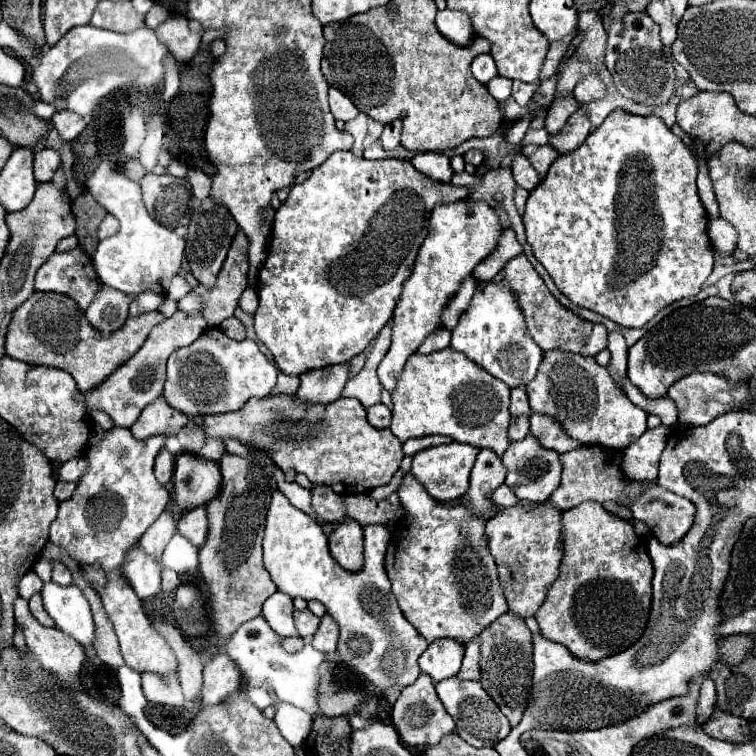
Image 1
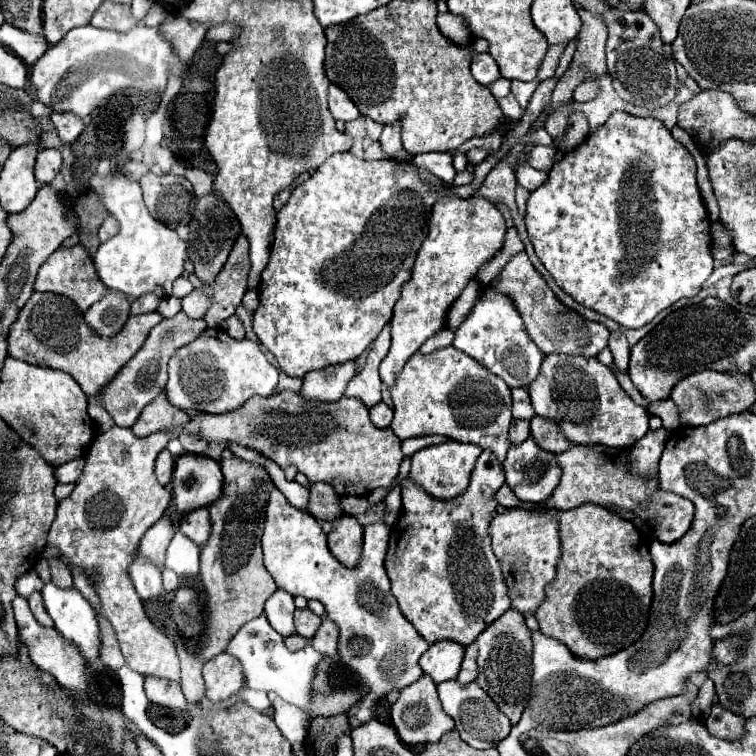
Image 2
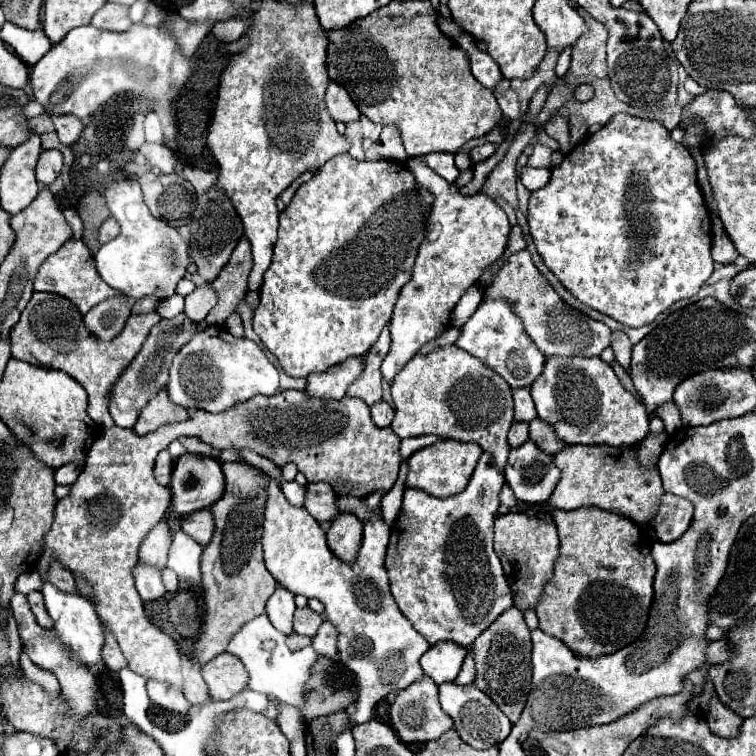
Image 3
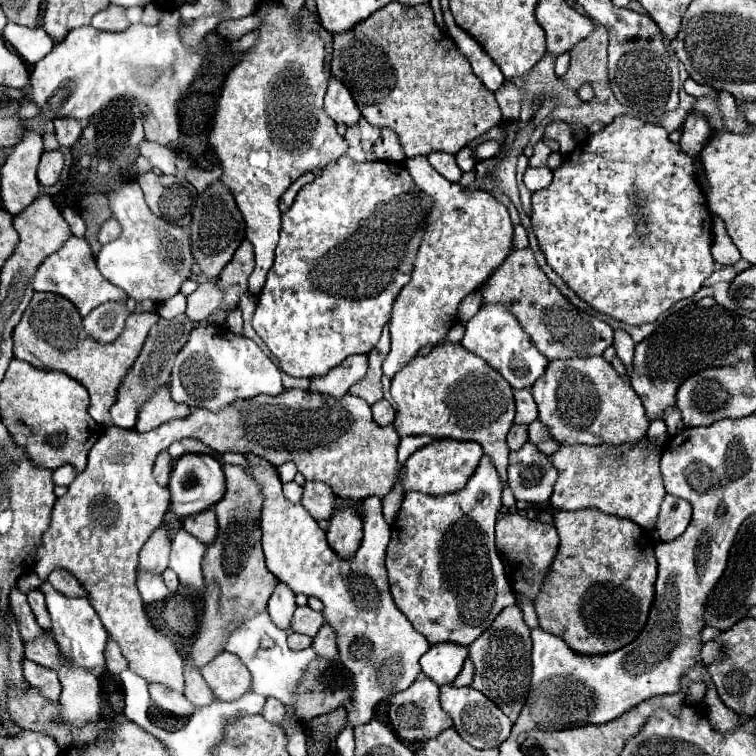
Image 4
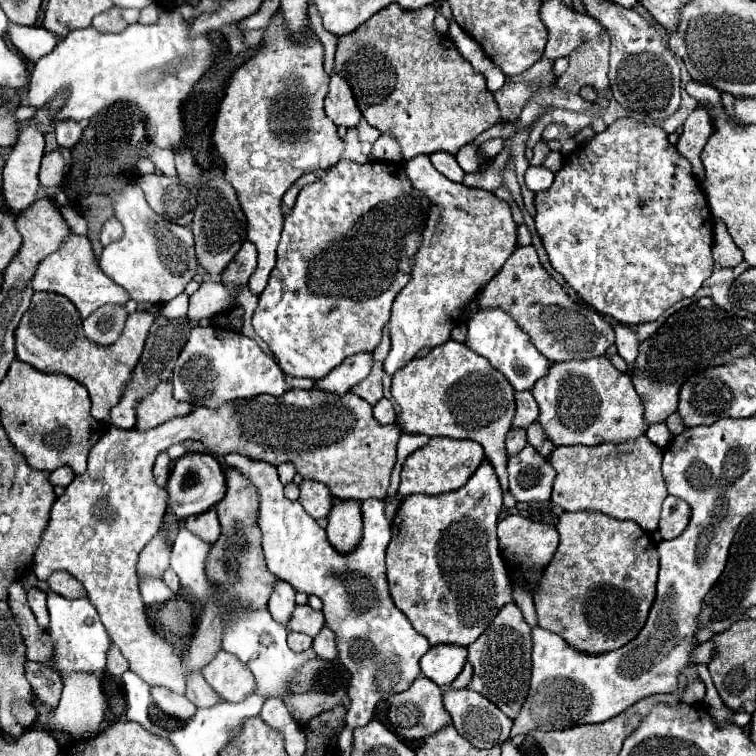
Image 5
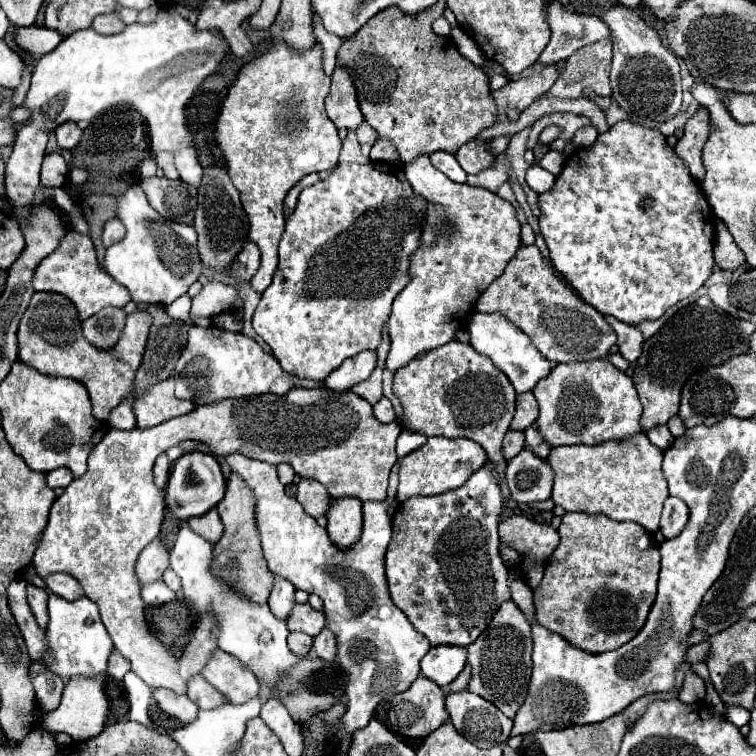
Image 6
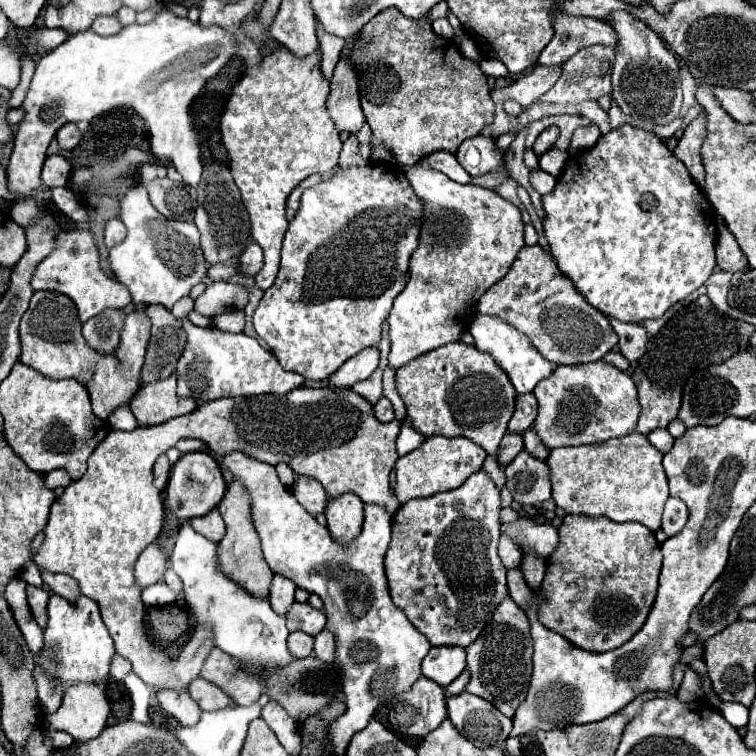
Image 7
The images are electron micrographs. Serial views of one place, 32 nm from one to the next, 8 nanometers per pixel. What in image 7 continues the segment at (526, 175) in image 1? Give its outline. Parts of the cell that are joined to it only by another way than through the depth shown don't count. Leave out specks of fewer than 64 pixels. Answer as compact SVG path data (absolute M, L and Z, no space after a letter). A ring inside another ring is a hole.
M534 170L534 172L530 172L530 182L532 182L532 186L534 186L540 194L550 194L550 192L554 190L554 186L556 186L556 178L550 176L550 174L544 172L544 170Z

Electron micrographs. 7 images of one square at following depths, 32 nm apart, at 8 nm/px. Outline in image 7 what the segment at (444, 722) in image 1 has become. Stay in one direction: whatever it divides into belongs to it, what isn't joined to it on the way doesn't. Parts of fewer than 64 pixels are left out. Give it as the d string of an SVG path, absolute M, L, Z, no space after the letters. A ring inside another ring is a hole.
M424 676L418 678L416 684L408 692L404 692L400 696L394 696L394 700L392 700L390 724L392 724L392 730L396 734L424 738L426 734L436 730L444 718L446 718L446 694L444 694L444 688L440 684L424 678Z

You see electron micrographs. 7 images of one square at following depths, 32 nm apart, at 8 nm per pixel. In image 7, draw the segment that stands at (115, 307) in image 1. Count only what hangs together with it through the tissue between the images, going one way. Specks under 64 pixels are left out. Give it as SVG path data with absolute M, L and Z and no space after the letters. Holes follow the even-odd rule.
M104 310L100 316L94 316L82 326L82 334L88 346L106 356L114 354L120 344L120 330L124 324L124 310Z

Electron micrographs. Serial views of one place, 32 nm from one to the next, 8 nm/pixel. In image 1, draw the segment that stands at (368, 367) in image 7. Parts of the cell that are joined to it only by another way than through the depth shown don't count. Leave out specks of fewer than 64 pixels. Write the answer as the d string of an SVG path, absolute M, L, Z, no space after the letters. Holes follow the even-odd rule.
M336 364L306 372L304 376L300 376L302 384L300 390L296 392L296 398L316 404L334 402L340 398L348 378L350 378L350 364Z

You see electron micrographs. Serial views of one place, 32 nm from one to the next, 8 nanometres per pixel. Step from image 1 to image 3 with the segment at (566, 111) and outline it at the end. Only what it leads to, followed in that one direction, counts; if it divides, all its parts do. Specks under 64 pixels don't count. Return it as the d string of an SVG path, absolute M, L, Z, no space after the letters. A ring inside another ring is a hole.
M552 116L550 122L544 126L544 132L546 132L550 138L554 138L554 140L560 142L560 152L562 152L562 154L568 154L568 152L574 148L574 144L570 144L568 120L564 120L562 116Z

